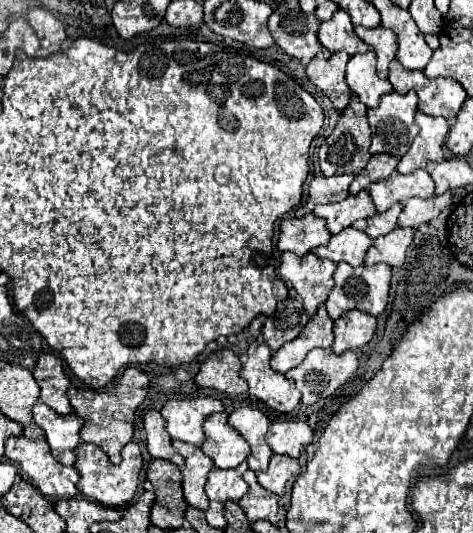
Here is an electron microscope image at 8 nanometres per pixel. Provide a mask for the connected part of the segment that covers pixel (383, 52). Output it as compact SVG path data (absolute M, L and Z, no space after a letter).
M355 27L355 33L359 39L363 39L367 45L373 47L373 51L377 55L377 75L381 79L387 79L389 63L395 59L395 53L397 53L395 33L391 33L391 29L383 29L383 27L375 27L375 29Z

